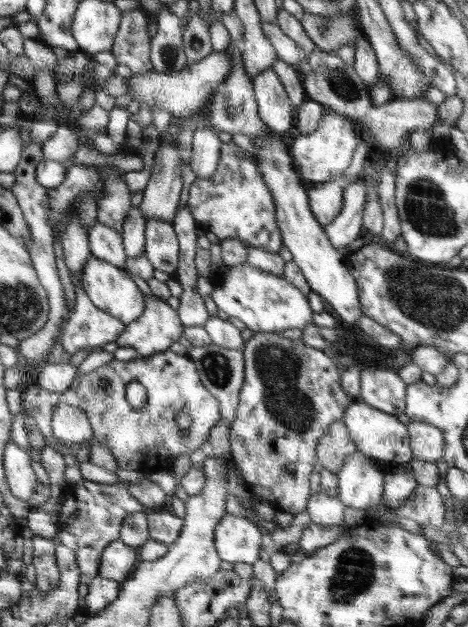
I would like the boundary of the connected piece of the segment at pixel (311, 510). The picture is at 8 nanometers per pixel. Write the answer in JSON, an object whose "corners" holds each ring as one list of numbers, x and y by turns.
{"corners":[[320,492,310,496,306,510,313,524,329,529,329,527,343,527,345,507,337,497]]}

